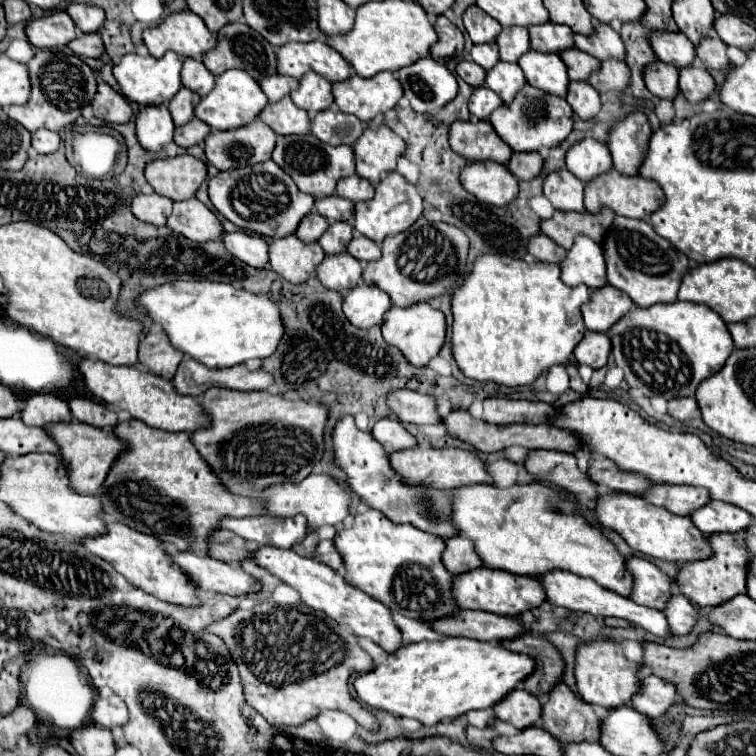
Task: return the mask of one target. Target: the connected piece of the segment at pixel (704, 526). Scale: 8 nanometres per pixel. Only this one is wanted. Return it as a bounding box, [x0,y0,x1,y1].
[690,500,752,536]

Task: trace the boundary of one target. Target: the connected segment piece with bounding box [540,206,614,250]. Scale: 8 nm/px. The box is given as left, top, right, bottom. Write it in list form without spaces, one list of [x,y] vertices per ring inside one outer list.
[[[600,208],[598,214],[590,214],[590,212],[562,212],[556,210],[552,218],[542,220],[540,222],[540,230],[550,236],[556,244],[560,244],[562,248],[570,248],[572,240],[576,238],[576,234],[586,234],[588,238],[592,238],[594,242],[602,242],[604,232],[608,230],[608,226],[614,220],[614,212],[610,208]]]

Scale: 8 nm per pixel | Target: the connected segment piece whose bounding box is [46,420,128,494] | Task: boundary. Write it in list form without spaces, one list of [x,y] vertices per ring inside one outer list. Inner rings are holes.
[[[78,420],[72,424],[50,424],[46,430],[60,444],[62,460],[70,466],[70,484],[80,494],[100,494],[100,488],[112,464],[124,450],[128,450],[128,444],[124,444],[122,438],[114,436],[114,432],[96,430],[88,424],[80,424]]]

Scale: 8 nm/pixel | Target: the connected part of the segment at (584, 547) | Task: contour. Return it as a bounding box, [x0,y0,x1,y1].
[450,482,632,596]

